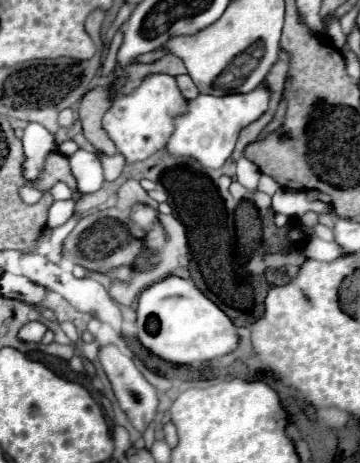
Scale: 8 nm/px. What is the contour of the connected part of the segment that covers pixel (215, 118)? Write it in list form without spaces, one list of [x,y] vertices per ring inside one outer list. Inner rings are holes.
[[[263,81],[255,91],[249,93],[235,93],[235,95],[199,95],[193,101],[189,101],[189,109],[183,117],[175,119],[175,133],[171,135],[167,143],[167,151],[173,155],[187,155],[201,165],[209,165],[209,169],[221,169],[225,161],[231,157],[237,137],[243,127],[249,123],[257,121],[267,109],[269,109],[269,99],[271,99],[271,89]]]

